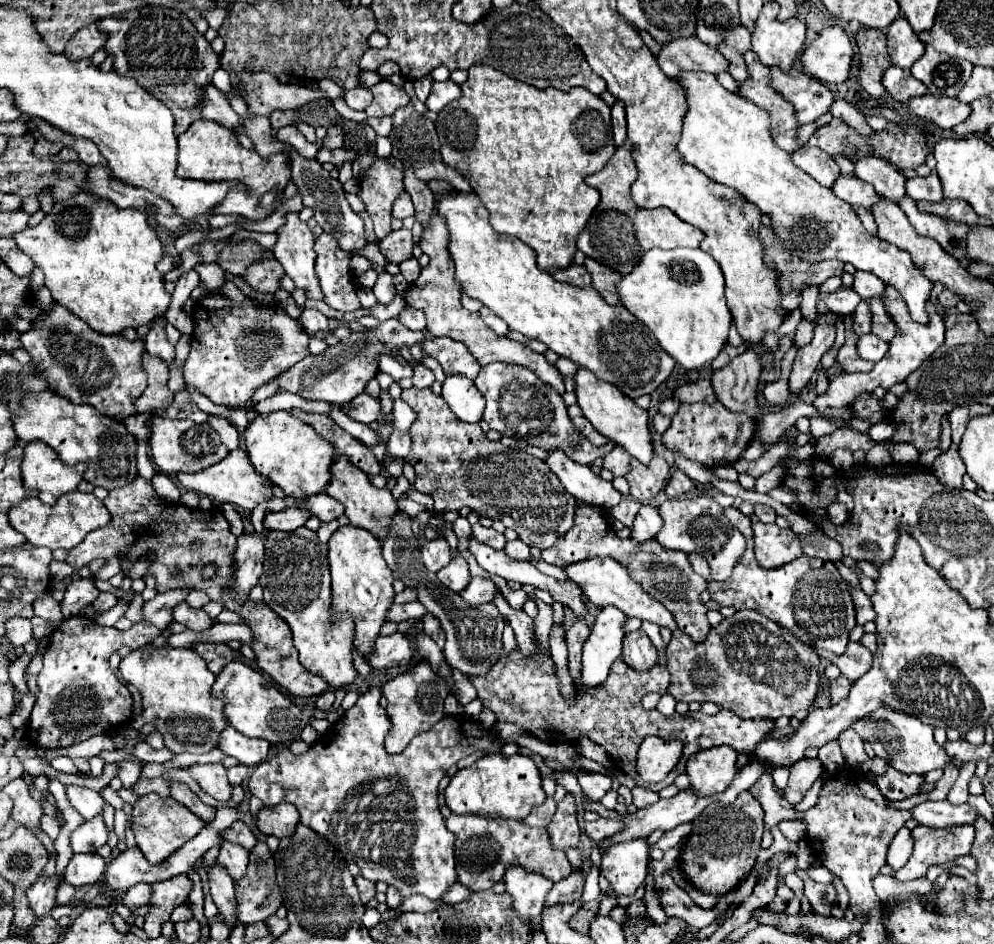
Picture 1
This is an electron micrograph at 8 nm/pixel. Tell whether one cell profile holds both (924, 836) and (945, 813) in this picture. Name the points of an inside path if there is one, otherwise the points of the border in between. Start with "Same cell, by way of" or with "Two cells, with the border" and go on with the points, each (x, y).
Two cells, with the border (918, 826), (926, 826), (931, 828), (946, 828), (952, 825), (973, 824)

